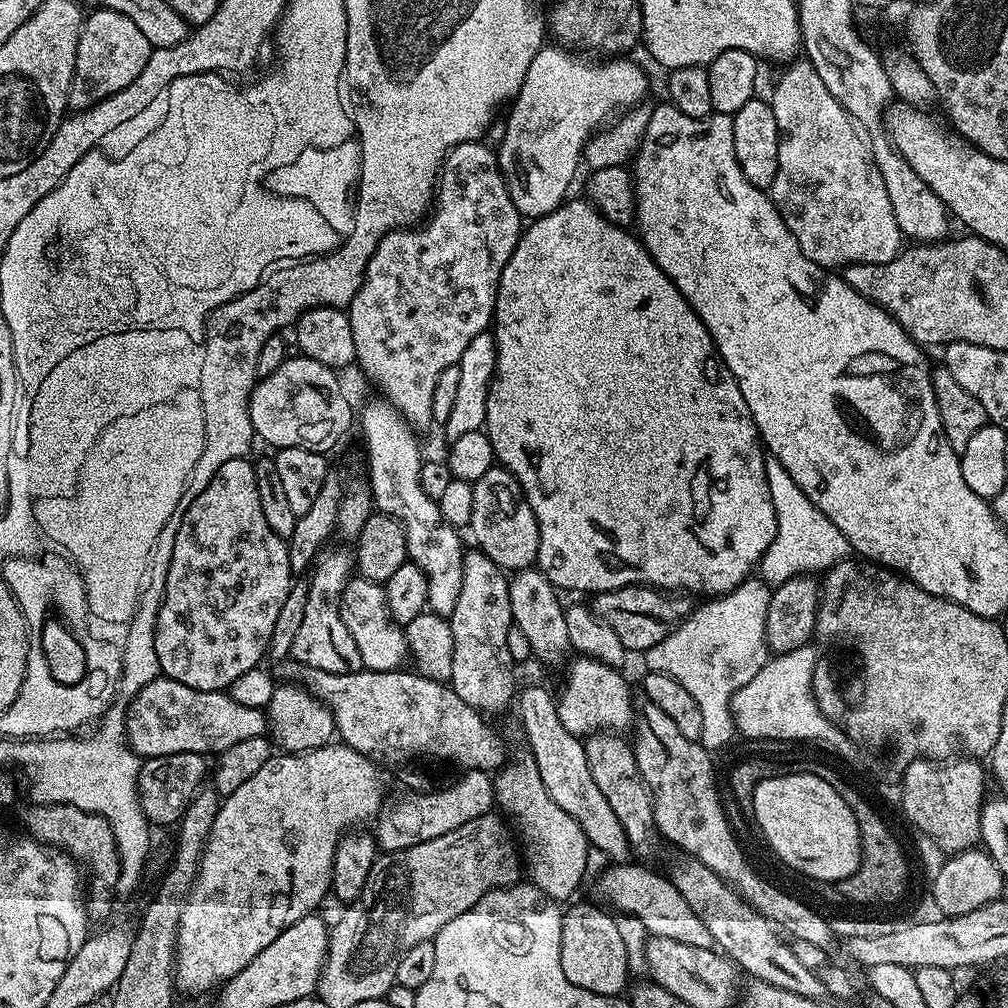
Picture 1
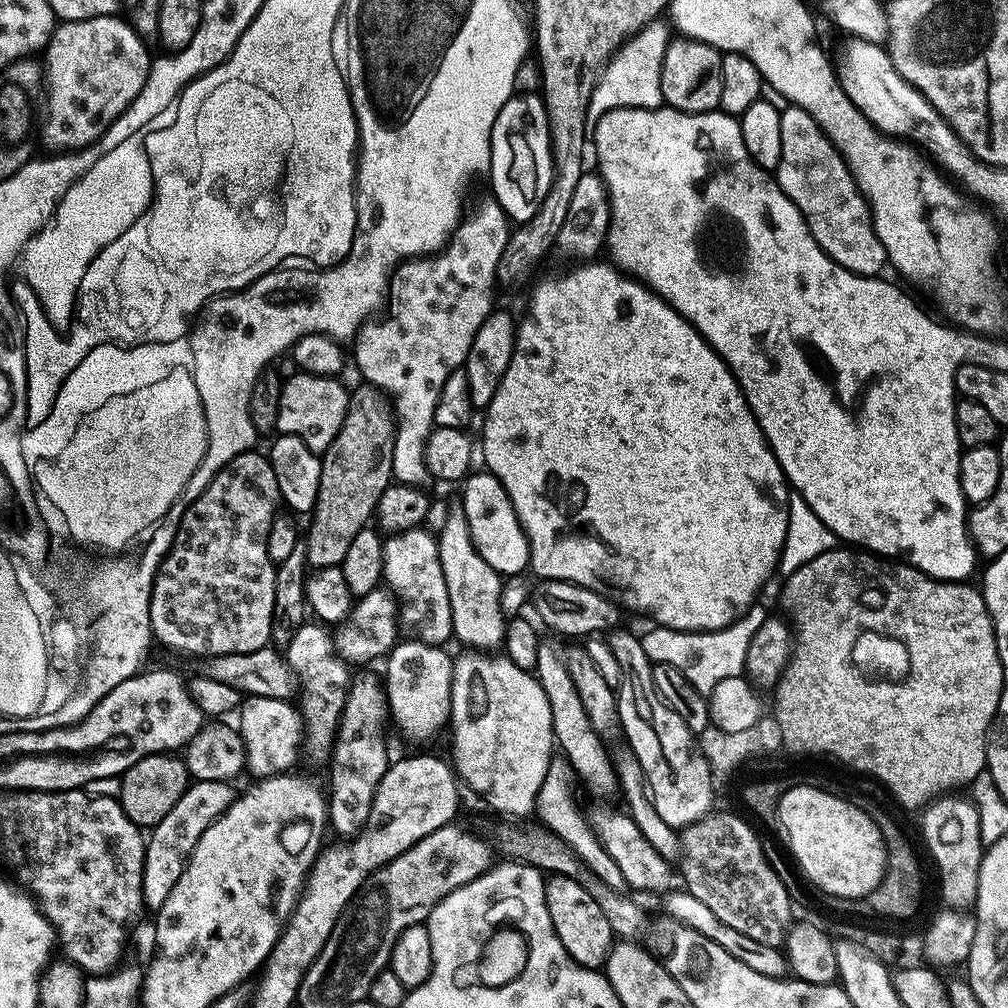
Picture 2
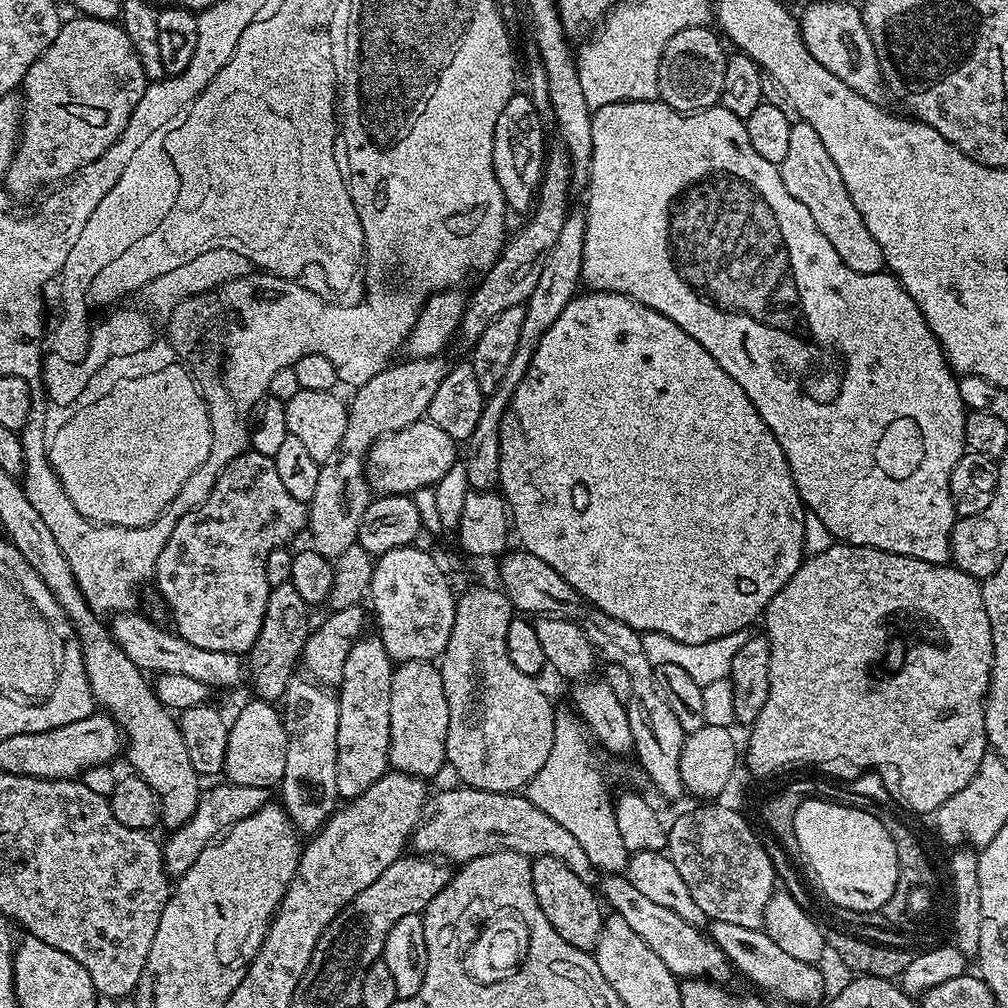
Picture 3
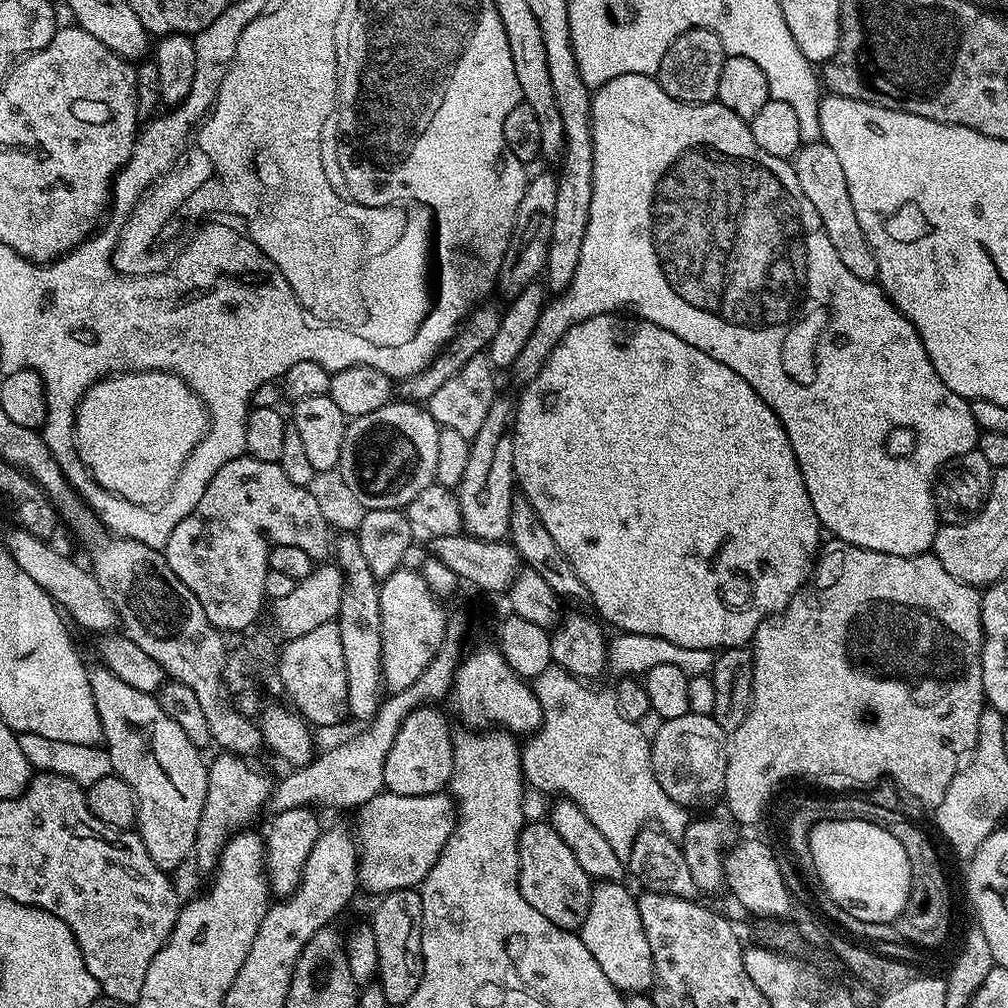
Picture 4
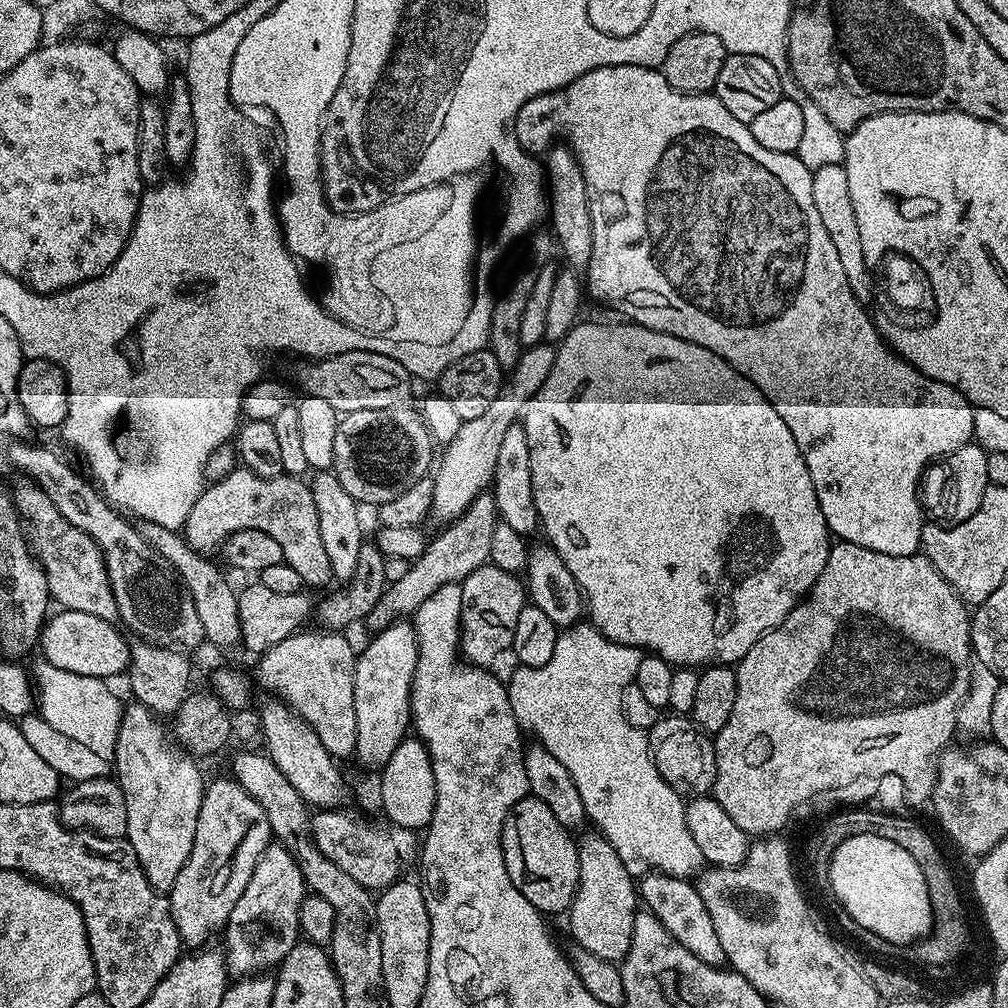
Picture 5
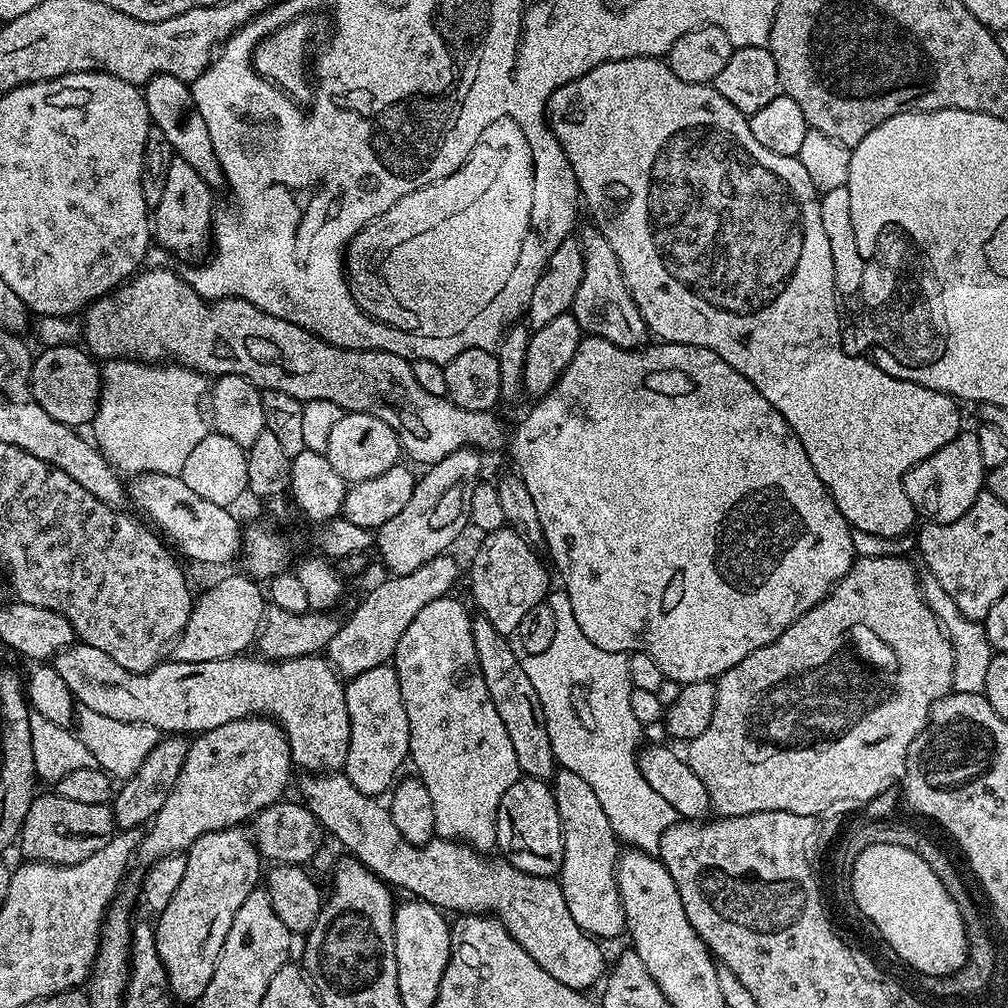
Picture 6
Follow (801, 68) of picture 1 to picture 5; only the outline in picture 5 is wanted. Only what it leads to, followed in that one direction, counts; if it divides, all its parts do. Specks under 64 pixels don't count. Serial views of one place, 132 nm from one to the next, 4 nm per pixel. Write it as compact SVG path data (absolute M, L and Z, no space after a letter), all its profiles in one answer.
M843 164L815 169L812 173L812 193L814 207L822 217L822 226L826 226L826 234L830 234L830 242L834 242L834 247L838 249L842 270L846 270L846 278L854 294L861 302L868 302L872 296L873 273L866 266L862 237L858 235L858 218L854 218L854 202L850 202L850 182L846 178Z

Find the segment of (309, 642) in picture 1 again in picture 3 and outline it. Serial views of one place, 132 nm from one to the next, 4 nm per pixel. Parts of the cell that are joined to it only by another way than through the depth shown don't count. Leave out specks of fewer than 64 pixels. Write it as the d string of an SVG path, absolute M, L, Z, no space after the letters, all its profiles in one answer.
M304 674L293 675L286 686L282 701L284 729L288 735L286 742L286 770L278 785L279 803L284 813L292 819L292 825L301 834L315 834L323 828L333 812L341 803L338 794L338 718L340 717L340 701L335 691Z

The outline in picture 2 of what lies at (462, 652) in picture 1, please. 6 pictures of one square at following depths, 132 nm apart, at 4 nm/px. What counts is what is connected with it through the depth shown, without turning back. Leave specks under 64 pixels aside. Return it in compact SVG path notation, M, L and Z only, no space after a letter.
M463 510L450 512L446 526L438 533L436 545L438 558L442 562L442 578L446 578L446 590L450 593L453 637L457 641L460 639L468 650L499 649L504 642L506 623L500 601L504 580L500 573L493 570L490 562L478 554Z

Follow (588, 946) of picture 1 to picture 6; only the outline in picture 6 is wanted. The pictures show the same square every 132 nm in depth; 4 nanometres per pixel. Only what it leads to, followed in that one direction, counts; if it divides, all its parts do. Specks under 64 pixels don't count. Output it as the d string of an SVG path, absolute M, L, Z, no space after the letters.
M521 775L502 794L496 815L496 848L503 859L531 876L555 877L559 873L564 857L564 835L549 781Z

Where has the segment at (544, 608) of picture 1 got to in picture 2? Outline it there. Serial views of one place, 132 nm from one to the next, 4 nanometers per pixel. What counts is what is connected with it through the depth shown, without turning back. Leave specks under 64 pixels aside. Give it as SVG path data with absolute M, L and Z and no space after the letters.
M546 638L540 640L538 646L538 662L534 669L534 675L546 699L550 702L550 716L553 719L553 738L555 747L564 751L577 776L588 786L596 796L604 796L607 792L616 792L618 780L614 771L613 761L608 760L604 753L605 745L590 726L590 720L586 718L586 709L582 707L582 698L578 698L578 690L574 690L574 681L570 679L570 670L565 653L560 653L556 644L551 644Z

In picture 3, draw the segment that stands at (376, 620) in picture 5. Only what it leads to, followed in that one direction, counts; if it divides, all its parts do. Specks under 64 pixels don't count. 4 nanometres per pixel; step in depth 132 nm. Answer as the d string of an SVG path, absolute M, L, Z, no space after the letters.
M569 211L566 222L562 222L562 231L558 233L558 242L550 249L550 254L541 262L542 274L534 286L534 294L530 294L524 305L525 321L522 322L522 338L518 338L518 350L514 350L514 358L502 382L498 382L498 390L487 393L482 410L482 418L478 418L478 426L474 434L466 442L468 457L463 457L466 466L469 489L486 492L495 489L500 482L500 431L506 410L512 404L514 390L518 390L518 382L526 378L526 370L530 370L530 362L534 358L534 350L538 350L538 342L554 322L566 310L566 306L578 295L582 288L582 258L584 257L584 239L588 233L588 217L583 211Z

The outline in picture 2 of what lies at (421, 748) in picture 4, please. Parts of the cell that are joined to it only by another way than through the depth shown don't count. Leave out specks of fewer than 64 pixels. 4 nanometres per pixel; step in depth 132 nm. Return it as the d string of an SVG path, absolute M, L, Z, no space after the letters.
M408 638L397 643L388 653L386 663L388 669L382 675L382 683L386 693L386 708L397 726L412 738L424 738L432 735L442 724L449 723L451 714L451 680L453 657L444 653L445 649L438 644L427 644L415 638Z

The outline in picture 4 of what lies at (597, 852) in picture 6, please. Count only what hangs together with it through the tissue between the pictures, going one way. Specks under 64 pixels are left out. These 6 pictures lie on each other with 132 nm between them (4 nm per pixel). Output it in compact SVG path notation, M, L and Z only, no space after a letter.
M606 880L592 889L590 914L578 929L580 941L594 954L602 974L619 988L621 993L647 993L654 983L652 970L652 947L646 942L646 930L642 926L642 914L638 914L636 896L623 888L623 883Z

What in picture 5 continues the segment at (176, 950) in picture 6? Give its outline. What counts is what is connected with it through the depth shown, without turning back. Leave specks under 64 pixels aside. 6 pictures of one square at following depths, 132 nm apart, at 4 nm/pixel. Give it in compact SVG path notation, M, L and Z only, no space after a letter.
M235 778L227 779L213 784L211 781L205 787L190 858L186 858L186 866L182 866L171 892L167 893L181 945L189 944L192 950L203 949L211 941L208 939L212 932L219 933L227 925L230 910L242 898L258 858L262 858L274 840L266 810Z

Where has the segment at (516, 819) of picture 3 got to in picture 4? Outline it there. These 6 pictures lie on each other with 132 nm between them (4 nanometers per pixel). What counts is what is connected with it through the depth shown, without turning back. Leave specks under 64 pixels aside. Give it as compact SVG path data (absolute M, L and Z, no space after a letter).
M385 790L370 798L355 813L359 887L379 894L416 888L434 870L434 862L456 828L457 815L456 802L447 791L407 796Z

